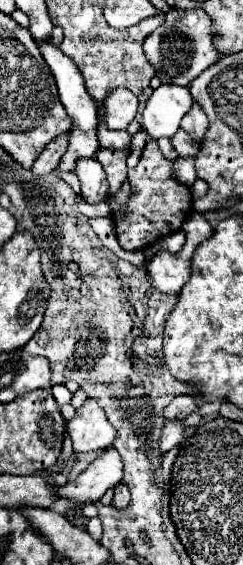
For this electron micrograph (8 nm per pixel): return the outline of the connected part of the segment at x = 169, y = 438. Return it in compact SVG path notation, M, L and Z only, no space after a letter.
M178 419L166 421L166 425L164 425L164 429L162 429L162 435L160 435L160 443L158 443L160 451L166 453L166 451L170 451L172 447L180 445L180 441L182 441L182 437L184 437L184 429L186 429L186 427L184 427Z

